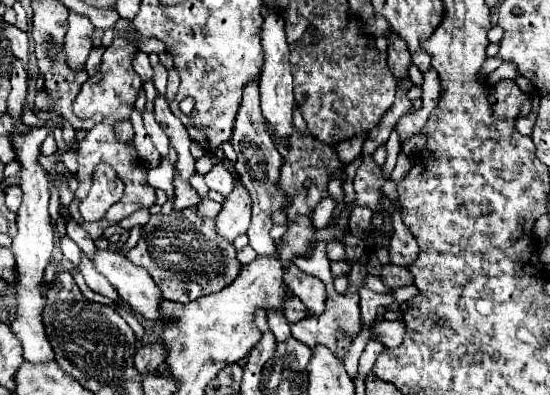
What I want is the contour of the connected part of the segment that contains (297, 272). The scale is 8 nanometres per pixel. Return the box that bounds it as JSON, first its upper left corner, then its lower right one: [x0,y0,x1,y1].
[287,265,325,317]

